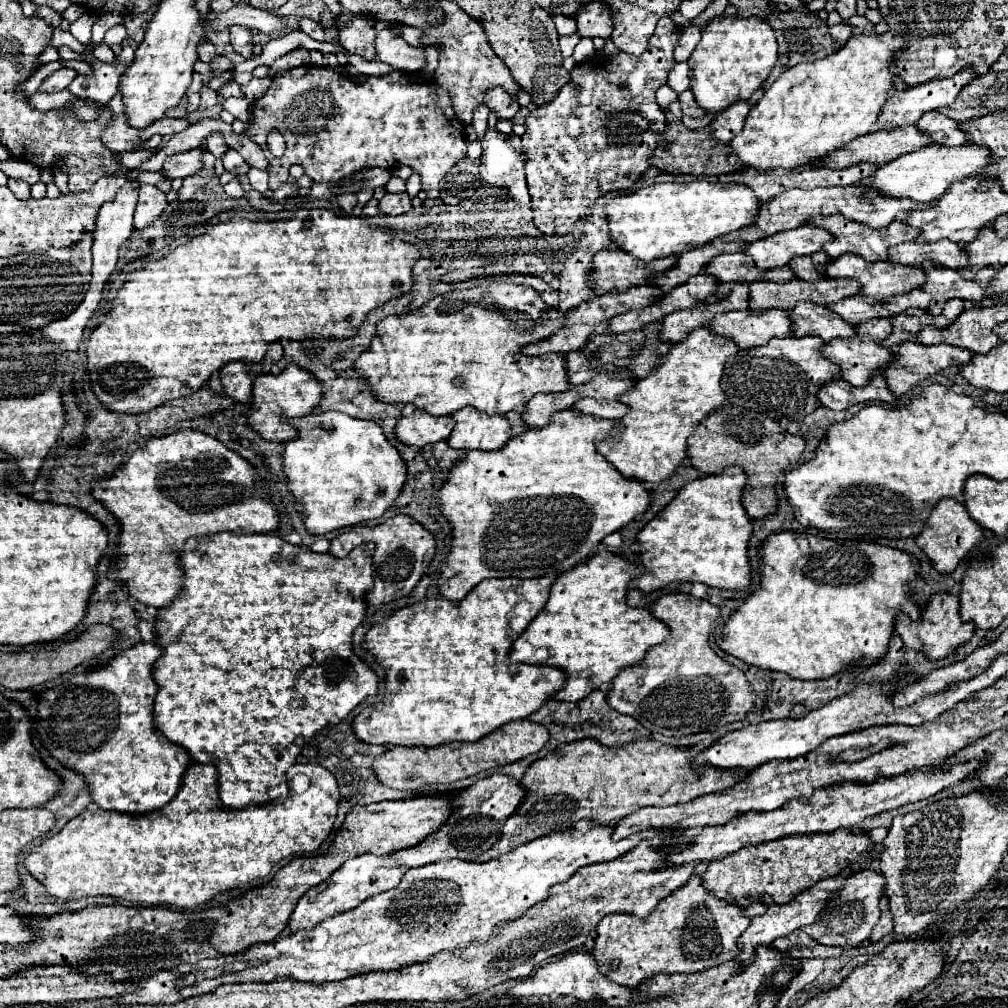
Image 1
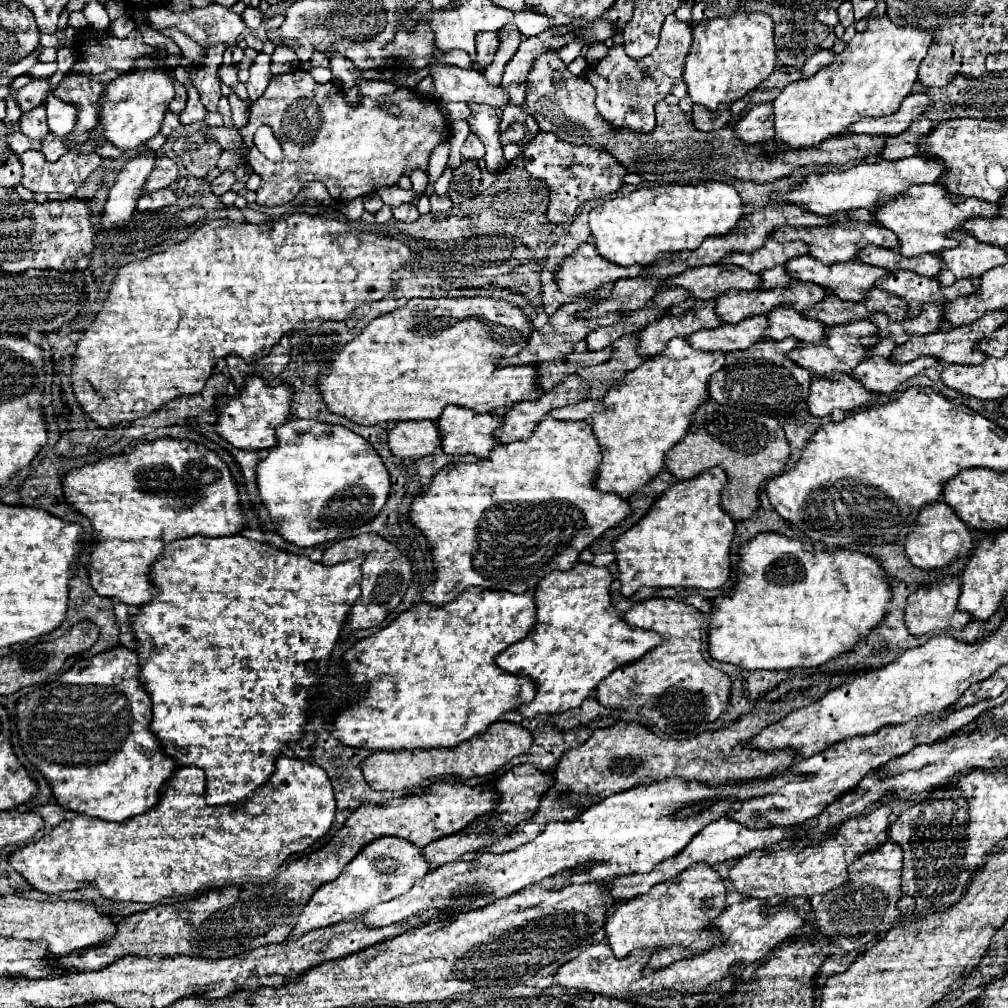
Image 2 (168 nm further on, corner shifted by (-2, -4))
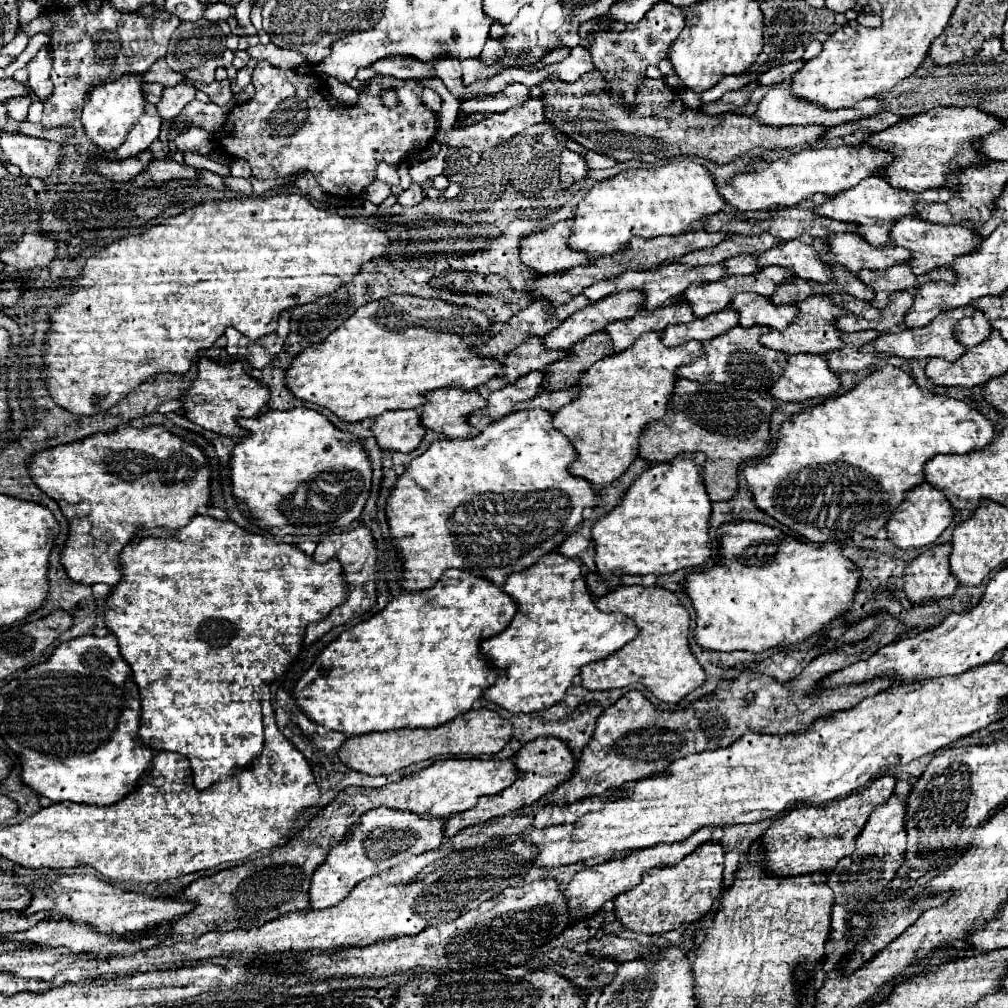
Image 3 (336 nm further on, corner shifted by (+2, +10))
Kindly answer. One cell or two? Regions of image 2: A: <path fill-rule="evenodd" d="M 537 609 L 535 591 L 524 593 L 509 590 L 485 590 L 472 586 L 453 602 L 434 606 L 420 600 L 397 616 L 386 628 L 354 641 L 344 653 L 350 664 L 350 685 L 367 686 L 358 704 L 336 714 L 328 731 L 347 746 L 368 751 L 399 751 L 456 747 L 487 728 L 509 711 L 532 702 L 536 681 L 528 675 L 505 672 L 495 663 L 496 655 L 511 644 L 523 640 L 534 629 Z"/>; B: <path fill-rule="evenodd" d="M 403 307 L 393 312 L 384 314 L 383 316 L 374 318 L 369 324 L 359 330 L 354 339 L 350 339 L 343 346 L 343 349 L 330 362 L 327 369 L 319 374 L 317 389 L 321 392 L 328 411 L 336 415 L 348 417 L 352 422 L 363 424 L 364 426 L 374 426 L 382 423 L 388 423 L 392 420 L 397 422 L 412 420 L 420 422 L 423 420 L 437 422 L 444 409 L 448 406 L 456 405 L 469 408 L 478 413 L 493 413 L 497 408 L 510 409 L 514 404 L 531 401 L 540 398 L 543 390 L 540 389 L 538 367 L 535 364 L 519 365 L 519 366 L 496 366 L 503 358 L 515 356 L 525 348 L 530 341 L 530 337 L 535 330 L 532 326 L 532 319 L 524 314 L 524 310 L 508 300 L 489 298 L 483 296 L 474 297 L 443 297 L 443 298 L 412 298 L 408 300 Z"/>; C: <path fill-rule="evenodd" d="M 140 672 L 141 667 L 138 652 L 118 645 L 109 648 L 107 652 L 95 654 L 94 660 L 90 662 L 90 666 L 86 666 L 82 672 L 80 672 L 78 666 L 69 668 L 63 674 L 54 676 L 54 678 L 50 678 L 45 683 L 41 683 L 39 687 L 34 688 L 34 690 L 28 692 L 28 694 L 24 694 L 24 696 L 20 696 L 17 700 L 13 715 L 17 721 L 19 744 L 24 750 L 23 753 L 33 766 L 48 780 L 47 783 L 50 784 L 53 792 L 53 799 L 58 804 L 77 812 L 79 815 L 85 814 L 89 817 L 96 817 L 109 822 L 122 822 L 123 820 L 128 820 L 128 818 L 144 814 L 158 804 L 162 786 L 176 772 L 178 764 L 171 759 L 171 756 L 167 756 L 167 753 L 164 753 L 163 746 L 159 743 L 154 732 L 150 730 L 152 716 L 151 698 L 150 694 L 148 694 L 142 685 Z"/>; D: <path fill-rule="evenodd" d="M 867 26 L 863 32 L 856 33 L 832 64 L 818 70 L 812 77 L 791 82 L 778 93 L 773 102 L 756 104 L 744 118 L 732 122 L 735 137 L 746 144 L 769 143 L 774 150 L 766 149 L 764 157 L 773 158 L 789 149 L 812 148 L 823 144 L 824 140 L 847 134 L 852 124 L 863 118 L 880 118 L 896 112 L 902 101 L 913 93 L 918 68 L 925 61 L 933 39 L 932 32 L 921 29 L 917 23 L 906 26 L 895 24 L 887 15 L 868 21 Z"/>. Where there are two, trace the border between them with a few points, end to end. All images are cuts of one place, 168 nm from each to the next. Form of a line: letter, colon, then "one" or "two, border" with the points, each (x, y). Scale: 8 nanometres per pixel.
A: one
B: one
C: one
D: two, border (771, 103), (773, 135), (769, 142)

